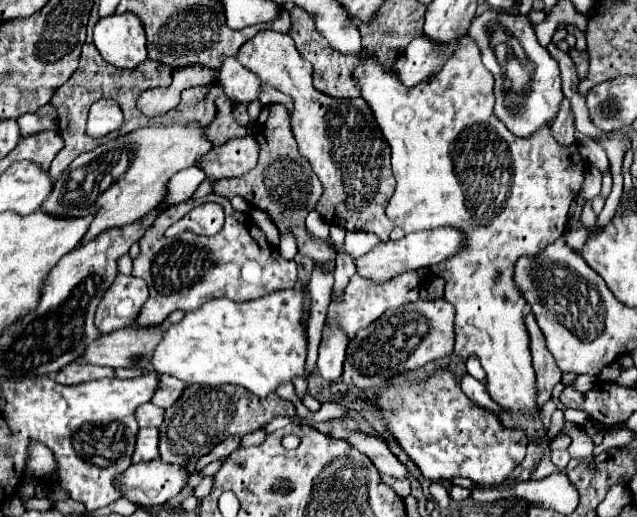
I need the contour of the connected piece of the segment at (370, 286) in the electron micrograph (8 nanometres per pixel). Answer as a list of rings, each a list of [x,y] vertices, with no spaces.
[[[417,271],[403,273],[397,279],[391,279],[391,281],[381,284],[363,279],[355,273],[345,288],[343,299],[341,301],[331,301],[327,321],[341,325],[341,329],[349,335],[349,339],[353,339],[359,329],[365,329],[369,323],[373,323],[387,309],[395,309],[395,307],[401,307],[405,303],[417,301],[419,299],[419,287],[421,287],[421,277],[419,277]]]

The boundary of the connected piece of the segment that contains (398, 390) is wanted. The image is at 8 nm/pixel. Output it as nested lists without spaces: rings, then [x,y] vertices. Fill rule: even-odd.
[[[435,369],[435,373],[417,383],[389,385],[373,399],[373,405],[379,409],[379,417],[389,427],[391,437],[429,481],[447,481],[461,475],[475,485],[495,487],[525,457],[529,443],[525,431],[507,429],[491,411],[477,407],[461,391],[455,373],[449,369]]]

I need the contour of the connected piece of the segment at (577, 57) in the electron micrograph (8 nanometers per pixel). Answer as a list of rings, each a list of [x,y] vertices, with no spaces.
[[[571,49],[569,55],[571,55],[571,59],[575,61],[575,67],[577,67],[579,79],[585,79],[587,69],[589,69],[589,55],[587,55],[585,51],[577,51],[577,49]]]

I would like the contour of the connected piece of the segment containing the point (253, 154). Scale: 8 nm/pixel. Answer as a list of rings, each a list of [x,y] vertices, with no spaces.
[[[247,135],[243,139],[231,139],[229,143],[215,147],[213,151],[205,153],[195,165],[205,171],[211,179],[231,179],[241,177],[257,165],[259,157],[259,143]]]

